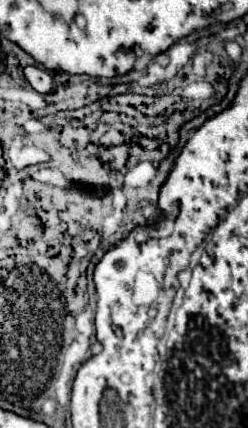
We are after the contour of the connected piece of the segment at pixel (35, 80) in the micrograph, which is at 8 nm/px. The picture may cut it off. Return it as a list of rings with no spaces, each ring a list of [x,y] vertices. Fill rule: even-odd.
[[[25,67],[25,77],[29,79],[31,87],[39,93],[51,93],[53,91],[53,79],[47,71],[41,71],[37,67]]]

